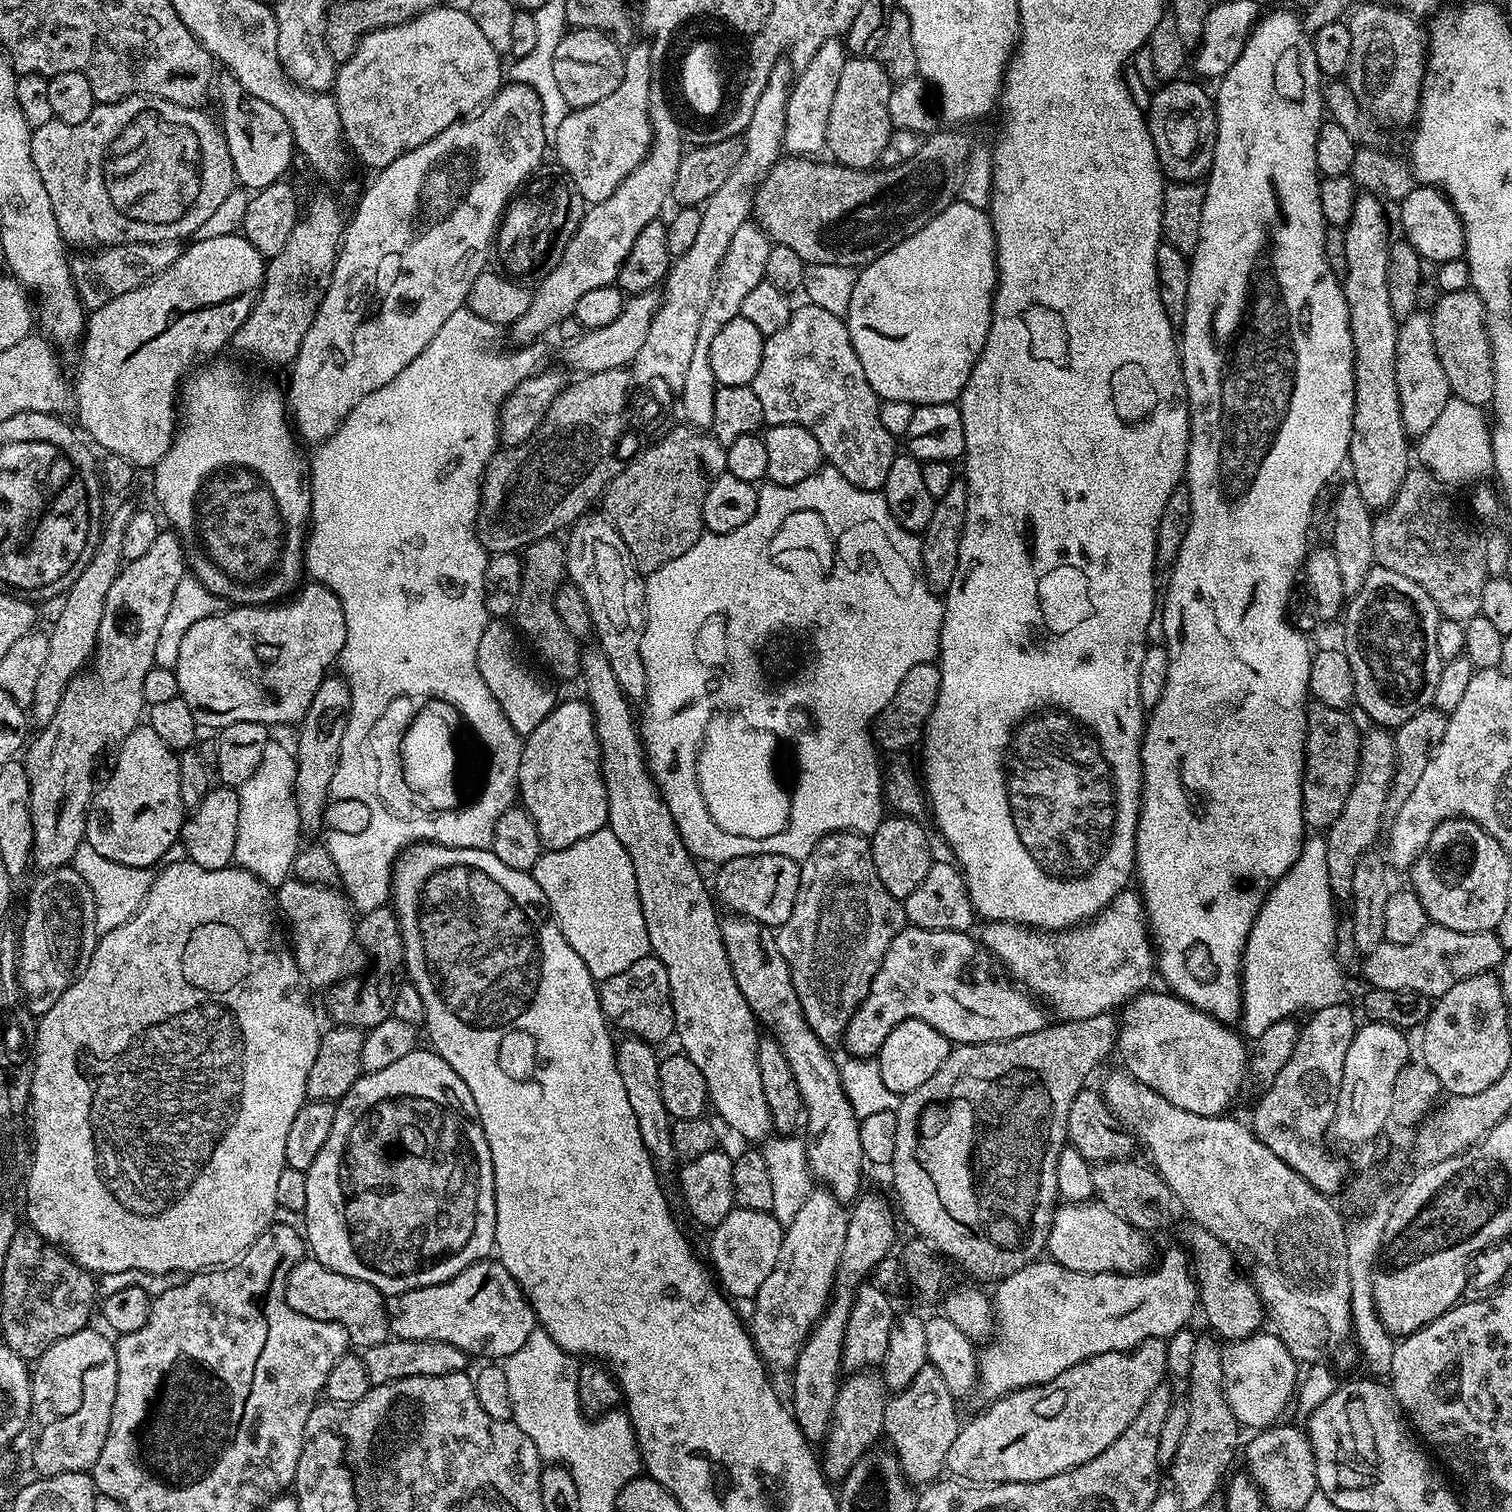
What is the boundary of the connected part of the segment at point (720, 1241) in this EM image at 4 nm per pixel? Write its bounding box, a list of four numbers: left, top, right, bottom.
[711,1207,785,1301]

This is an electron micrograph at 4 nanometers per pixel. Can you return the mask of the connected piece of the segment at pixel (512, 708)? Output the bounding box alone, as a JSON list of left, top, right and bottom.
[476,618,558,738]

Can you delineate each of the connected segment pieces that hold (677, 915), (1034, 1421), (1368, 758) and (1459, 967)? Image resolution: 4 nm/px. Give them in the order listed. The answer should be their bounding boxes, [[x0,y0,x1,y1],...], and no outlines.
[[580,646,773,1142],[947,1338,1167,1486],[1324,726,1396,901],[1363,923,1504,998]]

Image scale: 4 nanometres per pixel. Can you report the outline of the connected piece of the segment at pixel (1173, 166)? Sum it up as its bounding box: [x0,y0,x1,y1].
[1146,78,1216,184]

